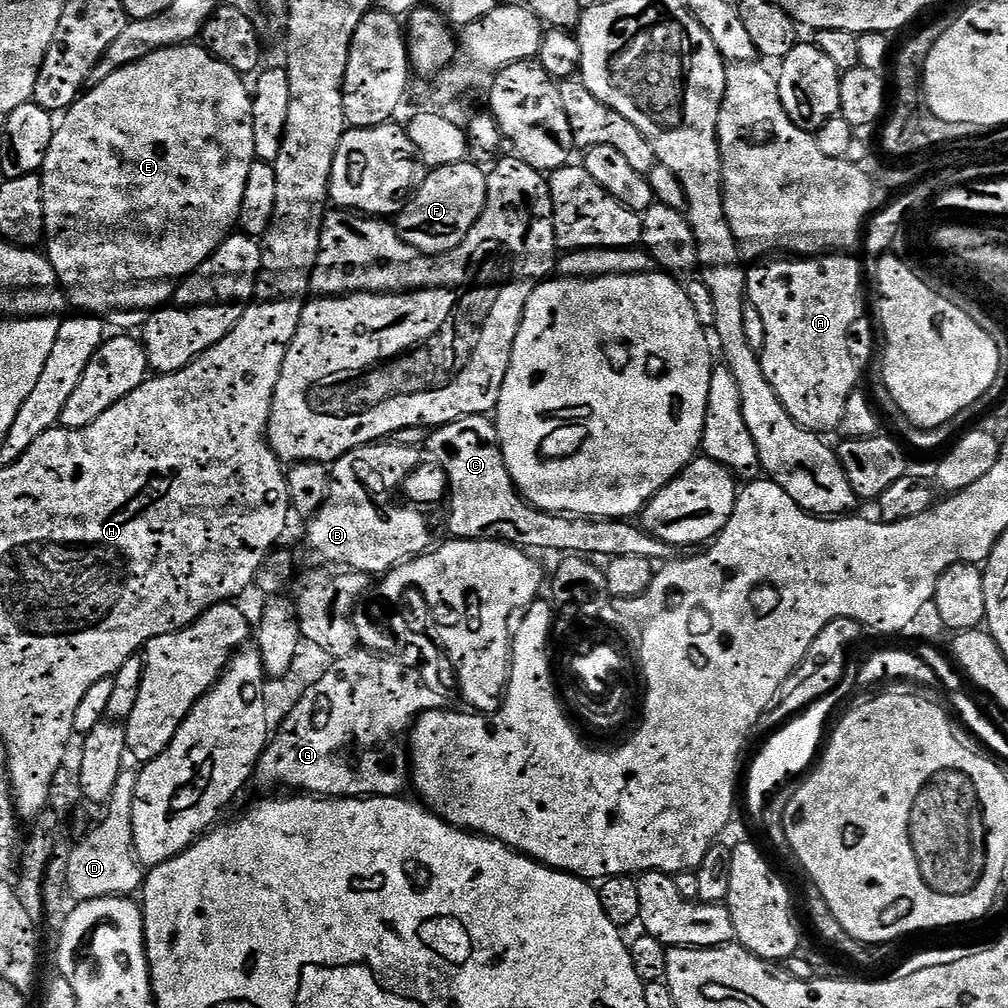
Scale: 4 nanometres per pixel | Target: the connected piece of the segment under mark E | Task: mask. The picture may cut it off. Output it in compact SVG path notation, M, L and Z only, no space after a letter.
M199 43L179 44L158 50L130 66L122 66L122 70L114 70L110 78L100 84L92 84L59 117L52 134L50 150L46 150L46 158L38 175L44 195L44 235L48 244L46 255L56 272L67 303L76 307L73 309L89 316L99 316L111 327L113 324L116 330L139 329L151 313L172 299L181 279L195 272L198 266L202 266L202 262L206 262L206 258L213 256L216 247L228 239L237 227L246 178L250 174L250 166L256 160L252 94L249 85L244 85L244 80L241 73L226 66L226 62L216 56L211 56Z

